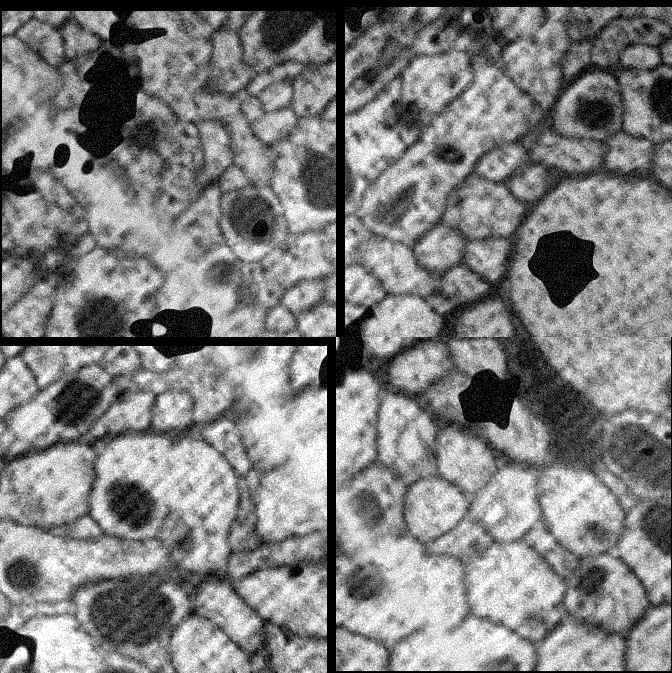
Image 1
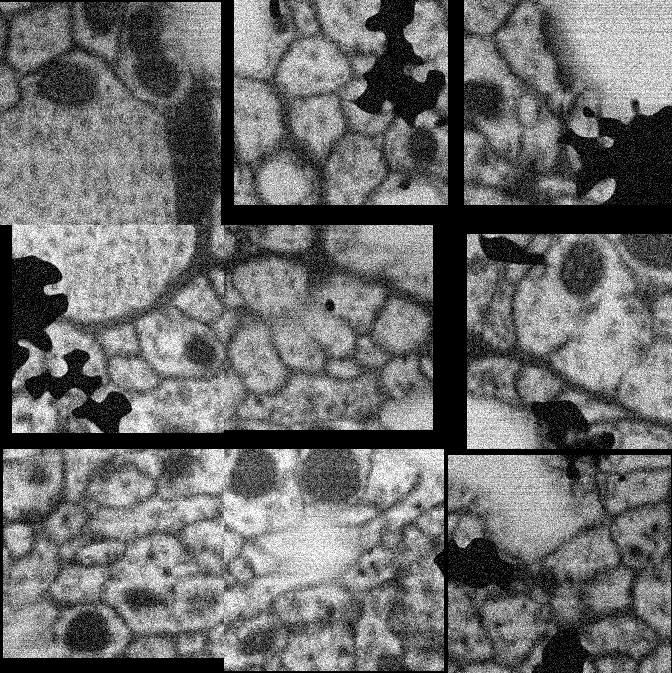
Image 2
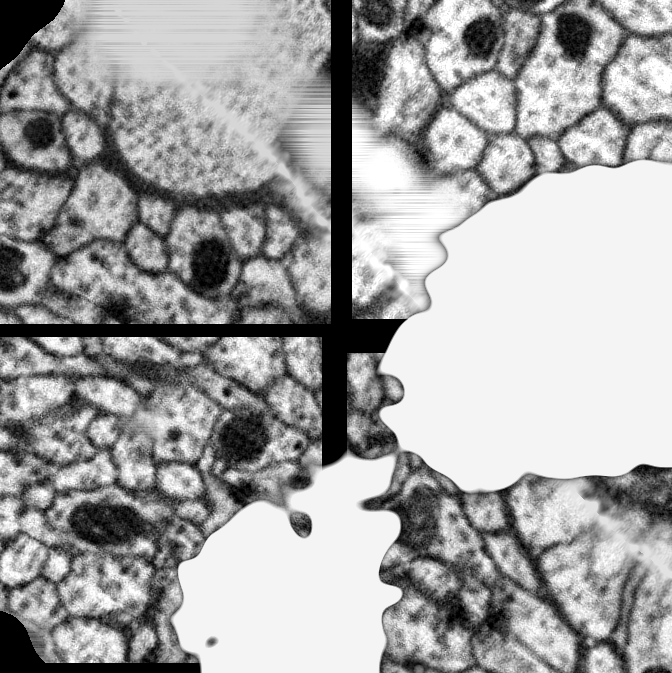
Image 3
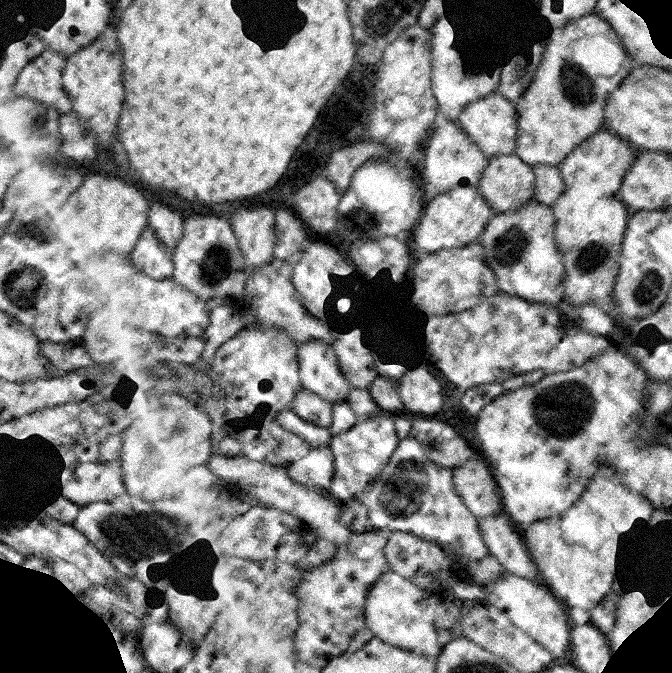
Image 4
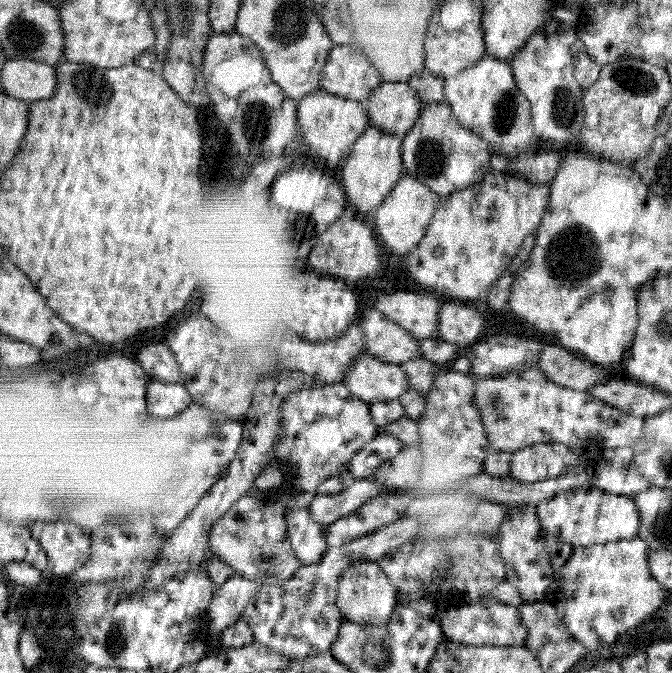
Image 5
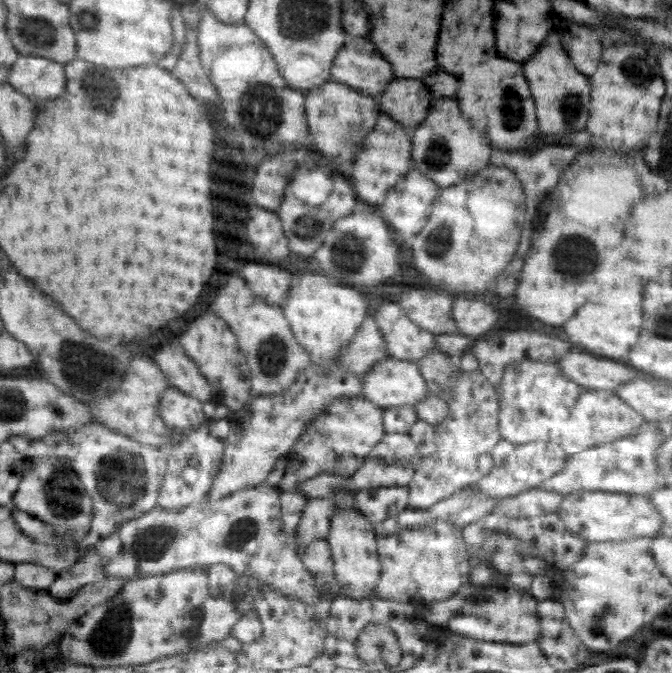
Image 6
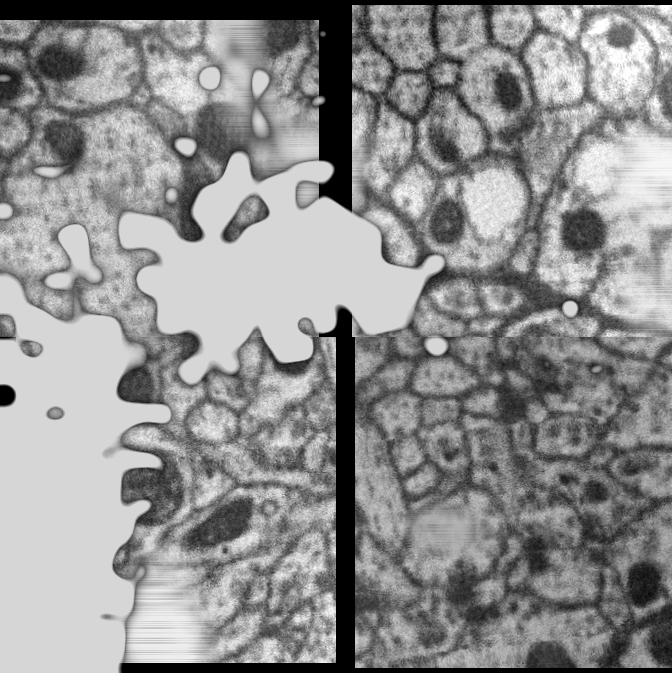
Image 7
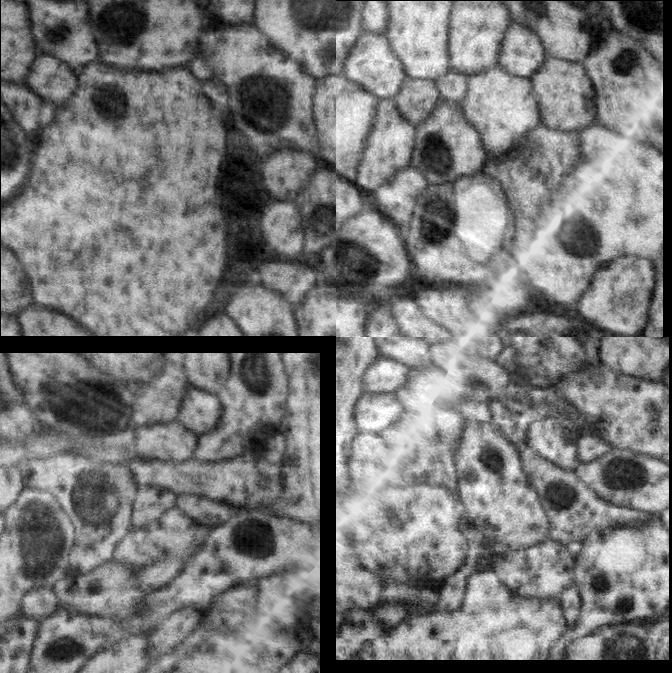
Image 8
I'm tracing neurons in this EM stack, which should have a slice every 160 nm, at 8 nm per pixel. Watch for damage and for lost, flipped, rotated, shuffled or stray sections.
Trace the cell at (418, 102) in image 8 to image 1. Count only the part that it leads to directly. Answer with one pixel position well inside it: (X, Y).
(432, 506)

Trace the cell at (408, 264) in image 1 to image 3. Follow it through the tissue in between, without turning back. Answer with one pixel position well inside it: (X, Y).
(249, 353)

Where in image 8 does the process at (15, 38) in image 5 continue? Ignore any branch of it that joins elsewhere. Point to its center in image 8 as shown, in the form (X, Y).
(61, 27)

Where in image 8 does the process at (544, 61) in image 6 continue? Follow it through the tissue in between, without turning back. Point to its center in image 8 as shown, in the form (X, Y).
(565, 95)

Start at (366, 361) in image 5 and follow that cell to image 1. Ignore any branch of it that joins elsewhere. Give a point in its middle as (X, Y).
(354, 283)

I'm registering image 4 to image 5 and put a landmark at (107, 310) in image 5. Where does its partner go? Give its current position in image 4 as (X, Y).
(170, 165)

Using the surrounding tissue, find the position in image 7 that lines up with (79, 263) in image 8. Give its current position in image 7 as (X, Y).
(59, 303)

